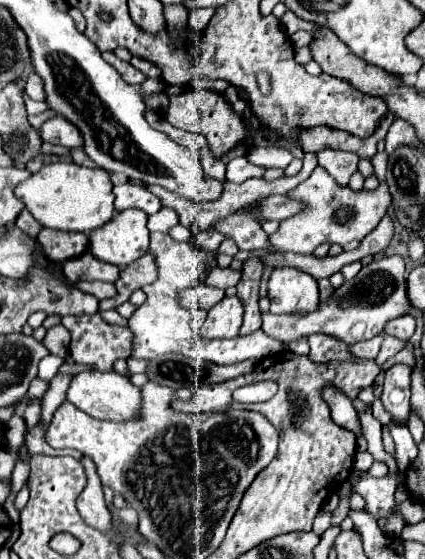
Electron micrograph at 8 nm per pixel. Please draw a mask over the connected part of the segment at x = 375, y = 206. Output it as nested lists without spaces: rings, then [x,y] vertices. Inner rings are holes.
[[[377,152],[371,158],[375,176],[379,178],[379,188],[373,192],[367,192],[367,190],[353,192],[349,186],[339,188],[335,184],[335,180],[331,180],[331,176],[325,172],[325,168],[317,166],[303,184],[299,184],[295,190],[289,192],[291,198],[305,202],[307,208],[303,212],[299,212],[297,216],[283,220],[279,224],[279,230],[269,236],[271,250],[273,252],[291,250],[291,252],[301,252],[301,254],[311,254],[323,242],[345,246],[351,240],[363,240],[371,230],[375,230],[375,226],[381,222],[387,208],[391,206],[391,194],[387,190],[385,178],[387,160],[389,160],[389,156],[385,152]]]

